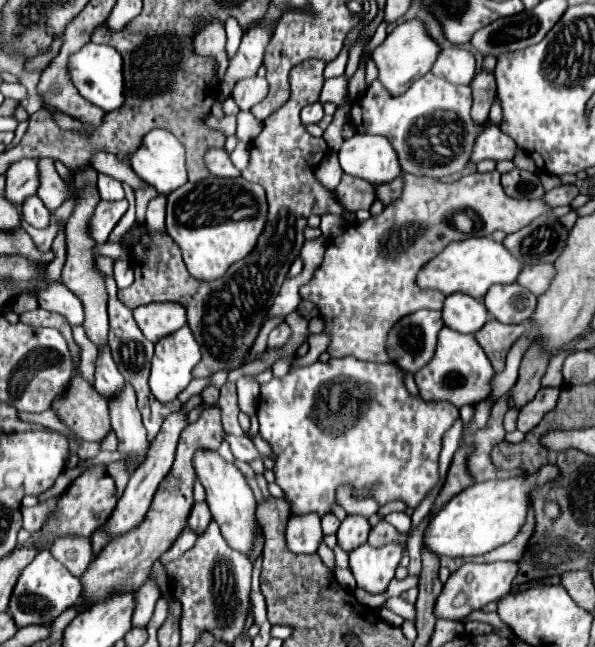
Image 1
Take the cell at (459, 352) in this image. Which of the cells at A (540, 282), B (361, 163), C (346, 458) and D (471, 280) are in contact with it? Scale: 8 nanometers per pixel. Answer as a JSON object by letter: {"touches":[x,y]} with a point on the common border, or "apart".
{"A":"apart","B":"apart","C":{"touches":[439,400]},"D":"apart"}

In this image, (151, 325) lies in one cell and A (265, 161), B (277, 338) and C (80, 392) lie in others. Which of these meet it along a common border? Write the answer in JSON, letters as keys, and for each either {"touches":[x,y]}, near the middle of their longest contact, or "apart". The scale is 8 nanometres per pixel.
{"A":{"touches":[167,301]},"B":"apart","C":"apart"}

